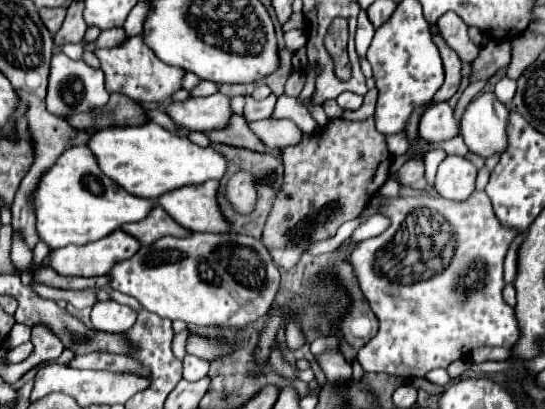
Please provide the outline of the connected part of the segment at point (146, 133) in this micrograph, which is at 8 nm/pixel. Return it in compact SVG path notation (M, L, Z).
M154 122L142 126L98 130L90 136L88 148L92 150L100 170L108 178L128 190L128 194L140 198L156 200L168 190L176 190L190 184L202 184L212 178L220 180L226 172L226 160L216 150L212 150L212 146L200 148L188 138L182 138Z

